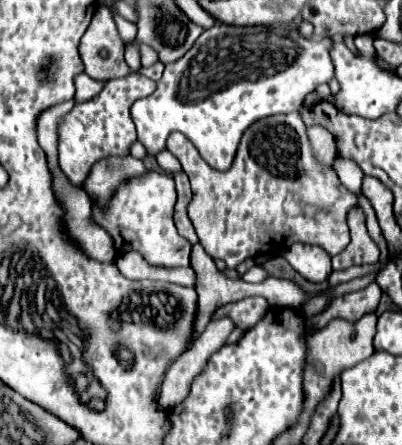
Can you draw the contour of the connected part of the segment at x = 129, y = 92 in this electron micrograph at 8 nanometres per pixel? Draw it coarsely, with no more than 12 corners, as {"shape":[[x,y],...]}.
{"shape":[[106,83],[60,125],[60,167],[82,187],[90,167],[128,155],[130,107],[156,83]]}

